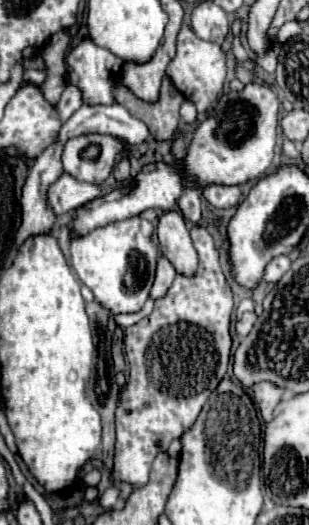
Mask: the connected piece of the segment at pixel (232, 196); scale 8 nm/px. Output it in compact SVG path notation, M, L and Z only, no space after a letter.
M204 184L202 194L216 208L230 208L242 196L238 186L222 186L222 184Z

